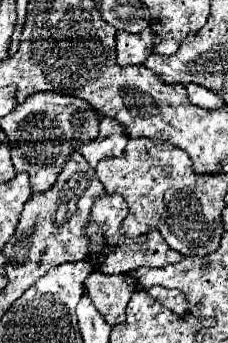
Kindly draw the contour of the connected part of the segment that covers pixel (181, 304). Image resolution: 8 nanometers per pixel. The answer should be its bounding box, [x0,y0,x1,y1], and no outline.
[149,286,189,316]

